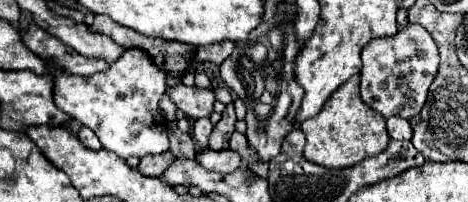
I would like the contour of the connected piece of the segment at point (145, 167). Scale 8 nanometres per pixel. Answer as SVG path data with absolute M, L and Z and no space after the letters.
M165 152L159 156L145 156L139 162L139 172L145 176L151 176L151 178L161 178L173 160L175 160L175 156L171 152Z

